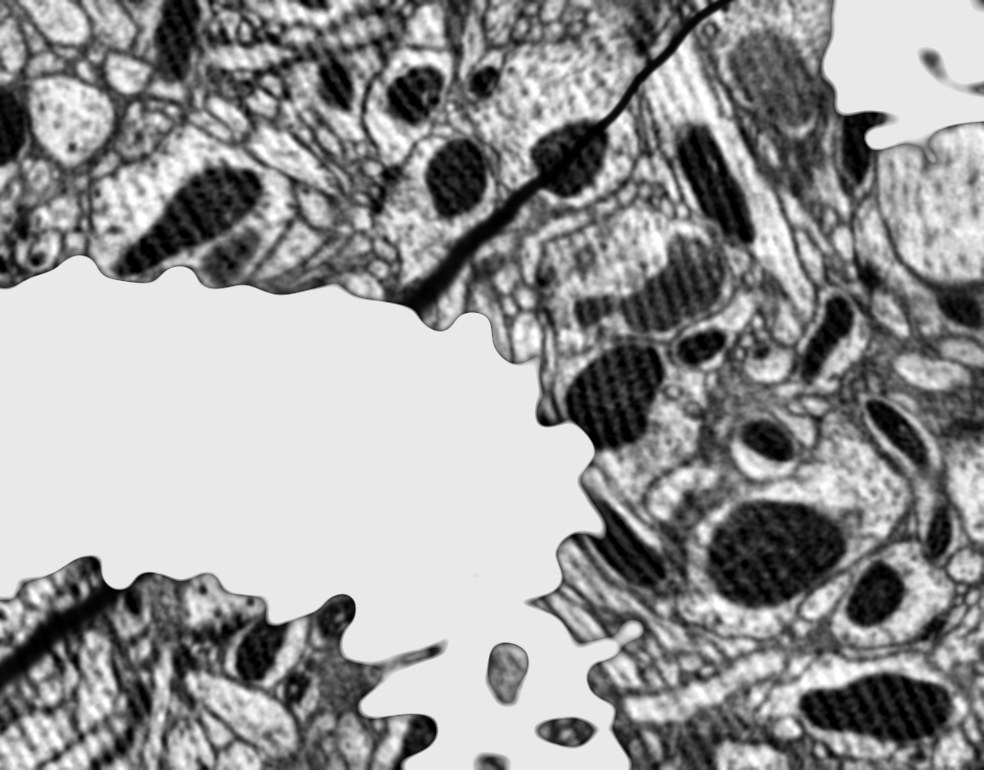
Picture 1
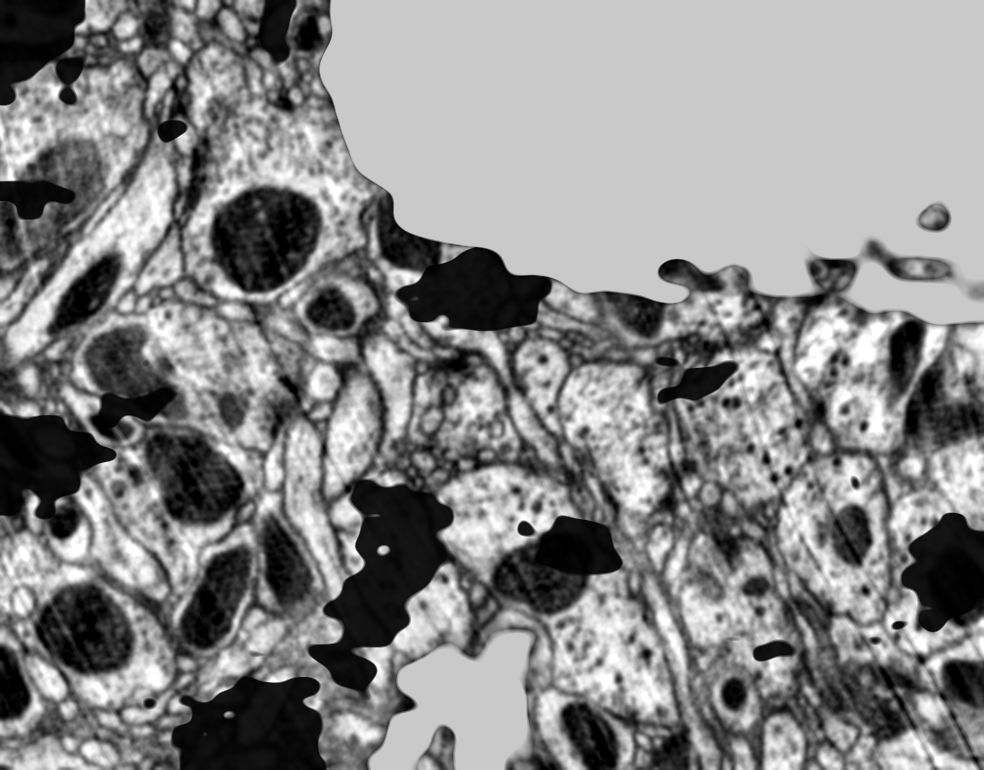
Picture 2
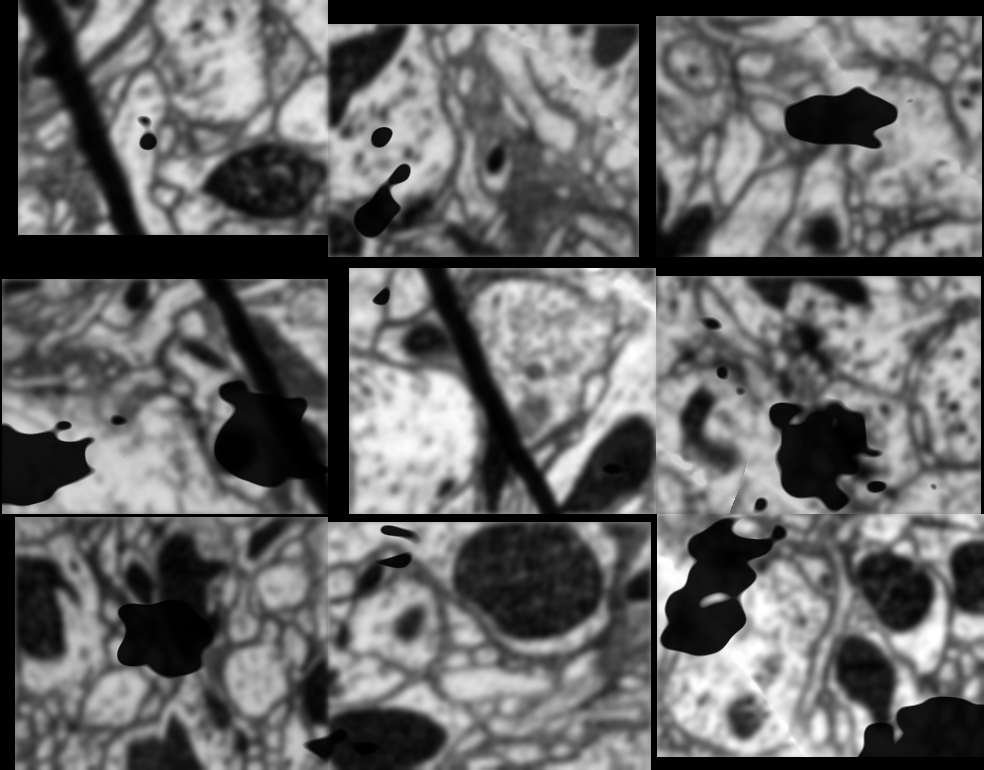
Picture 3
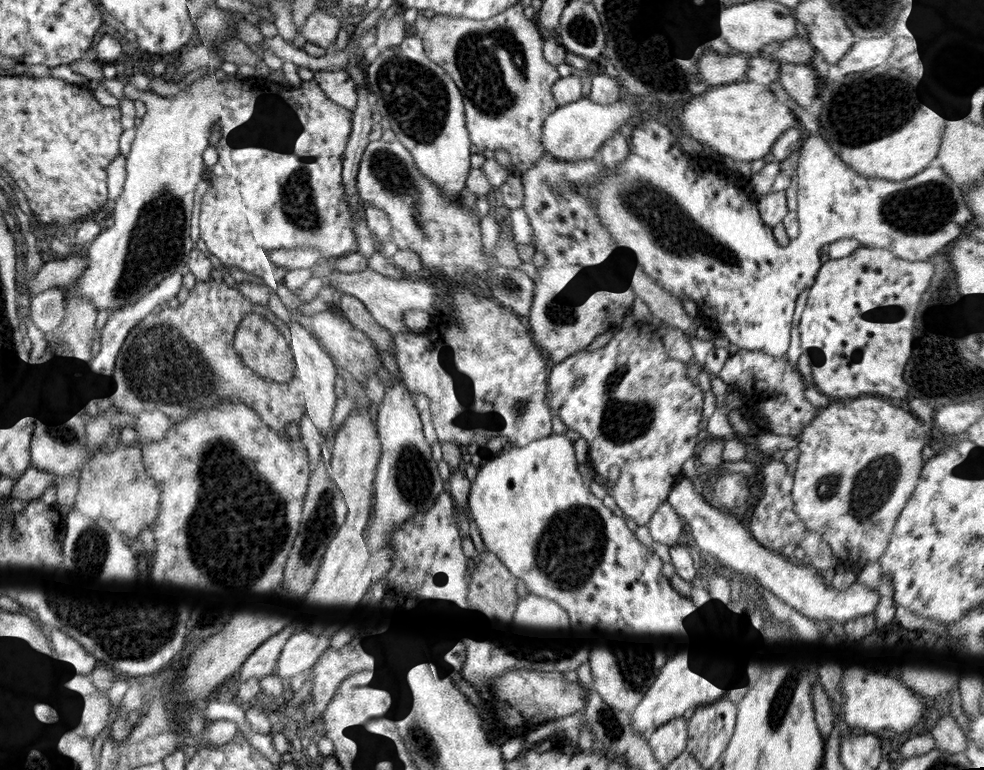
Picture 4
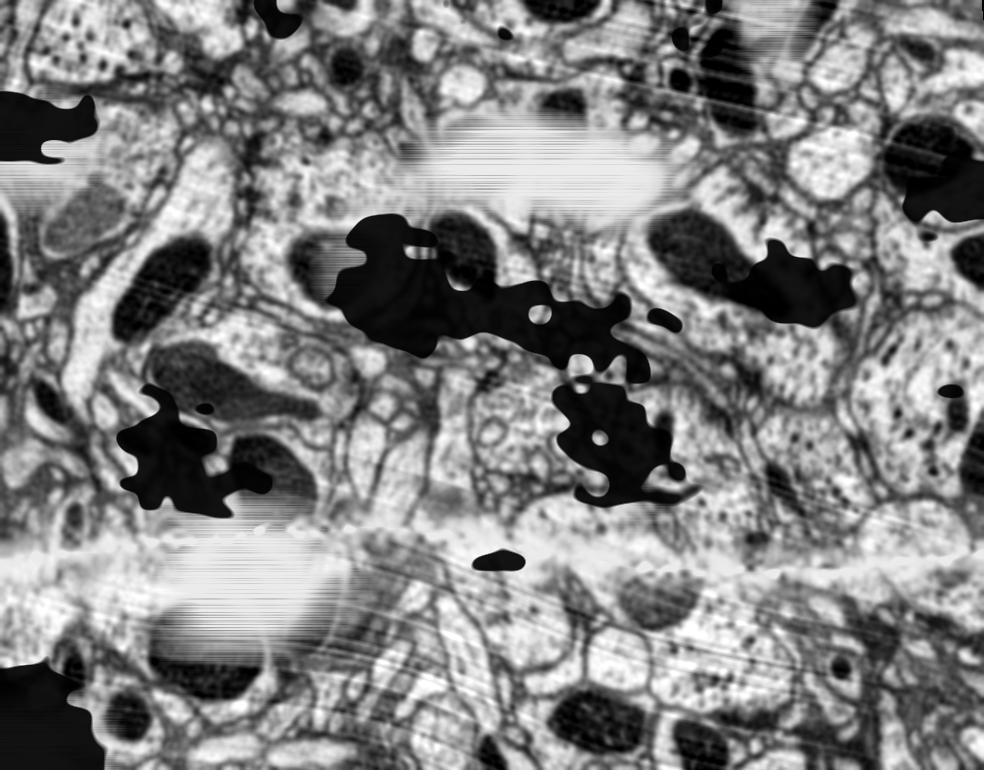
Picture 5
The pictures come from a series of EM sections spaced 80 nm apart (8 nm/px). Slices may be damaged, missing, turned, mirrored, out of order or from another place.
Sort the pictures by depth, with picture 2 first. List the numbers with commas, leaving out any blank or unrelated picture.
2, 1, 5, 3, 4

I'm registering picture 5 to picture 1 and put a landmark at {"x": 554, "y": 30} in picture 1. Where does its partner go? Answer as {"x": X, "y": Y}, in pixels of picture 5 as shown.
{"x": 337, "y": 125}

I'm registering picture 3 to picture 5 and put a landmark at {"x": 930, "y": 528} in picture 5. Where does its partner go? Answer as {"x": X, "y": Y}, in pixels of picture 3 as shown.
{"x": 974, "y": 503}

